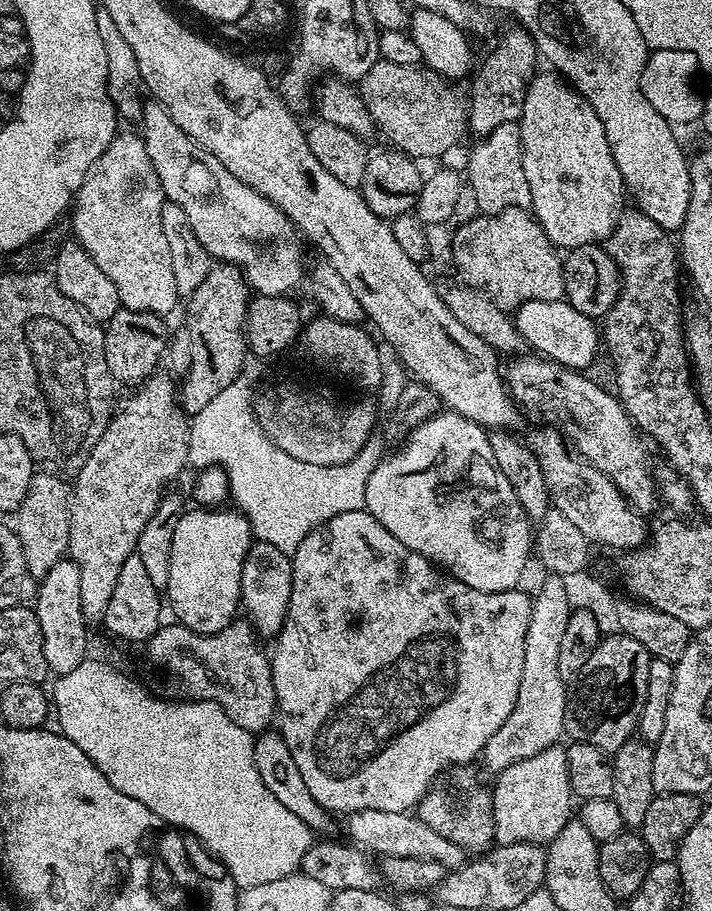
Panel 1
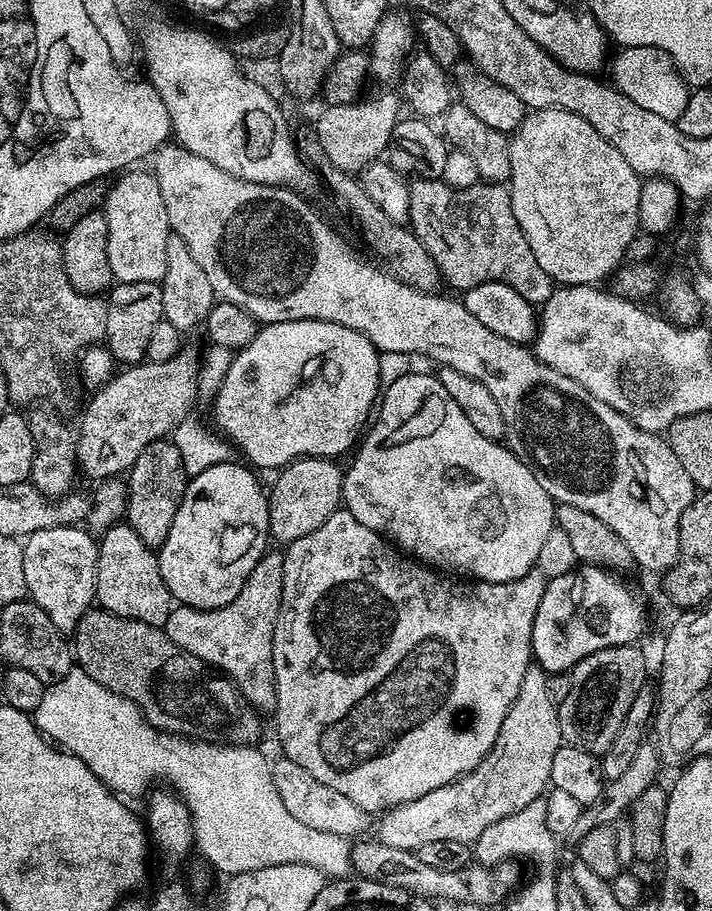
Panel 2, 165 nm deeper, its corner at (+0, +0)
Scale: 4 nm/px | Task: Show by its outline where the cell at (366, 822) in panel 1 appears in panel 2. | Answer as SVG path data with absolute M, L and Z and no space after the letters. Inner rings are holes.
M280 758L272 764L272 781L274 790L278 790L278 798L282 798L282 803L286 805L286 810L298 822L303 822L305 826L310 826L314 830L326 830L326 834L338 834L349 838L360 838L365 835L368 828L370 813L362 806L350 802L350 798L338 794L331 786L326 786L318 782L318 778L313 778L311 774L306 774L298 762L287 758Z

